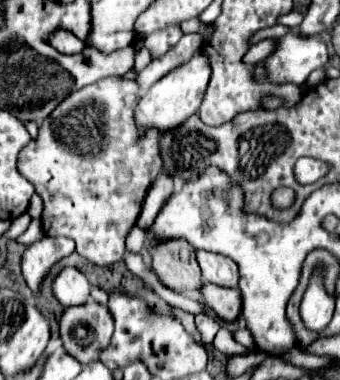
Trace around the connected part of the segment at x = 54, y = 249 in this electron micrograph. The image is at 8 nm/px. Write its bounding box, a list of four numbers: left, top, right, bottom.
[22,237,74,295]

